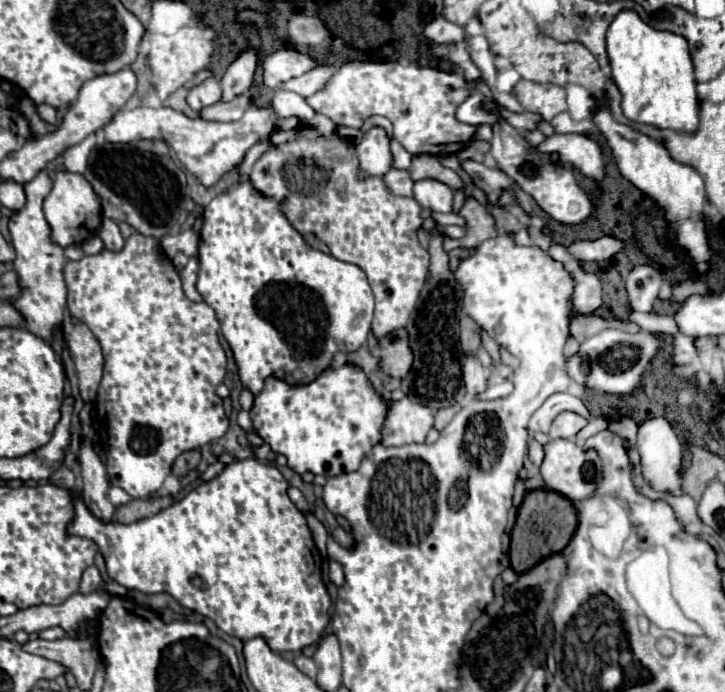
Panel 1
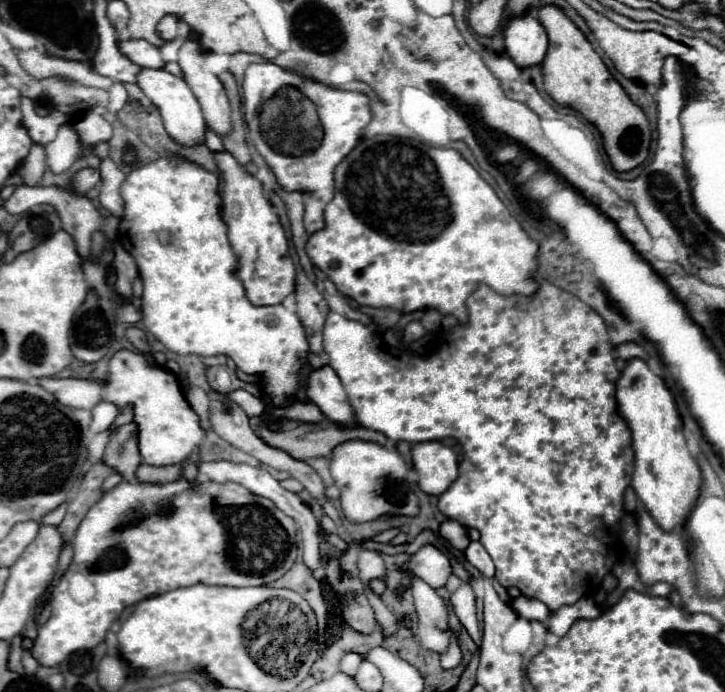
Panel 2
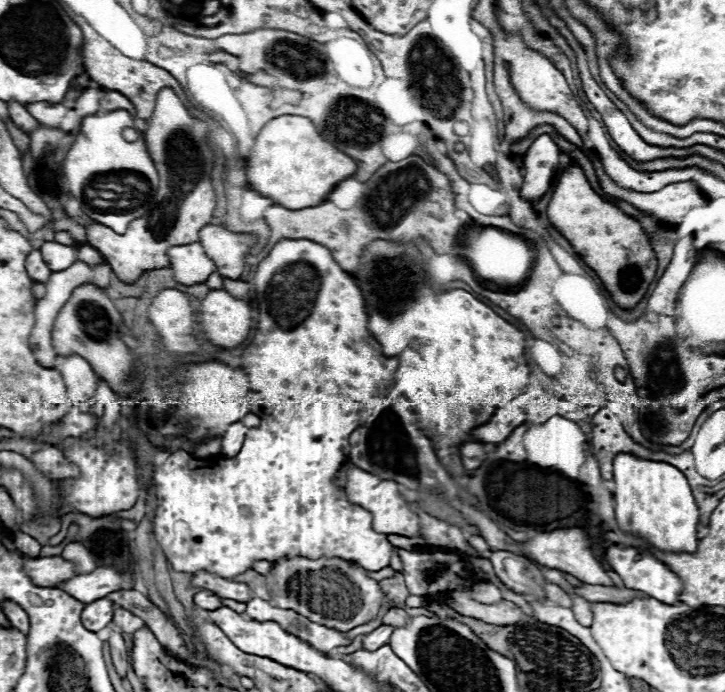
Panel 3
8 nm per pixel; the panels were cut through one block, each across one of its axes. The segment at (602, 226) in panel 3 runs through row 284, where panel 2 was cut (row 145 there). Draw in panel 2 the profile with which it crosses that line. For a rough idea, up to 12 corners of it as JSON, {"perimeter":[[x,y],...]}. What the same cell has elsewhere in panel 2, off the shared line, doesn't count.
{"perimeter":[[560,6],[544,90],[600,130],[614,170],[642,164],[650,124]]}

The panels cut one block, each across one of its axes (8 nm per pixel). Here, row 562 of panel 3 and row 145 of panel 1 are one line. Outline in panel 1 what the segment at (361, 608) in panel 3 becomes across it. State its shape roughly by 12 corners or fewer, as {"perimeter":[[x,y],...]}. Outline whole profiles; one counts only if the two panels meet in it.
{"perimeter":[[328,116],[300,120],[250,182],[366,272],[372,332],[406,326],[428,276],[414,198]]}

